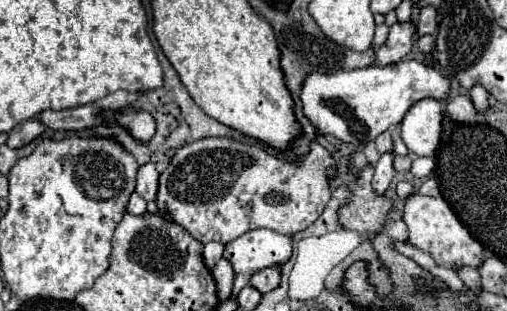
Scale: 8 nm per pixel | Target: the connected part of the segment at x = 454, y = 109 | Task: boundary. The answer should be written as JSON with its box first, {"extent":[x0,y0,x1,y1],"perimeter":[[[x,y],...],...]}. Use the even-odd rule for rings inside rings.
{"extent":[446,96,478,124],"perimeter":[[[450,96],[446,100],[446,114],[456,120],[456,122],[464,122],[464,124],[472,124],[478,118],[478,112],[474,110],[474,104],[468,96]]]}

